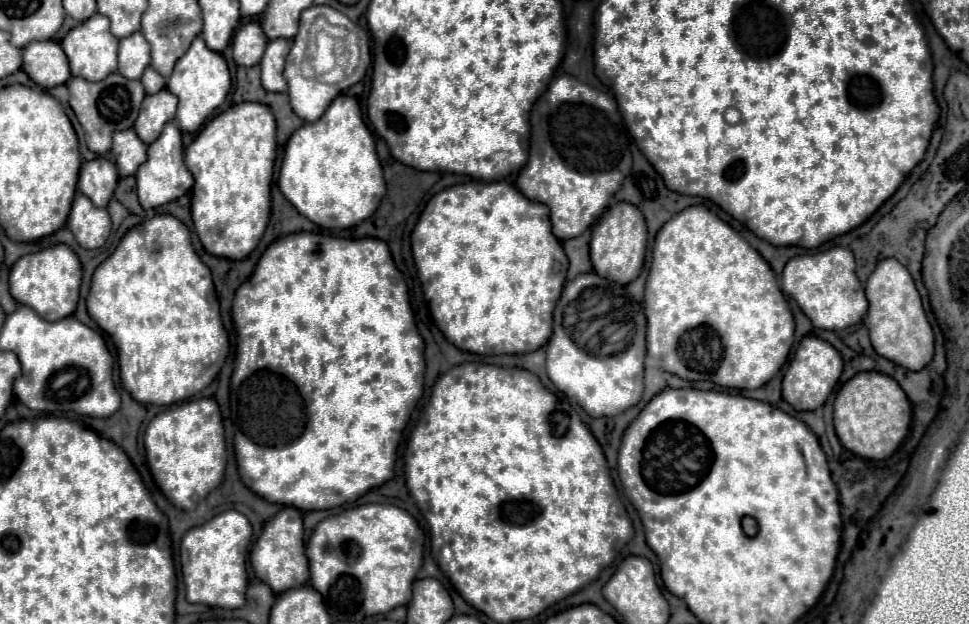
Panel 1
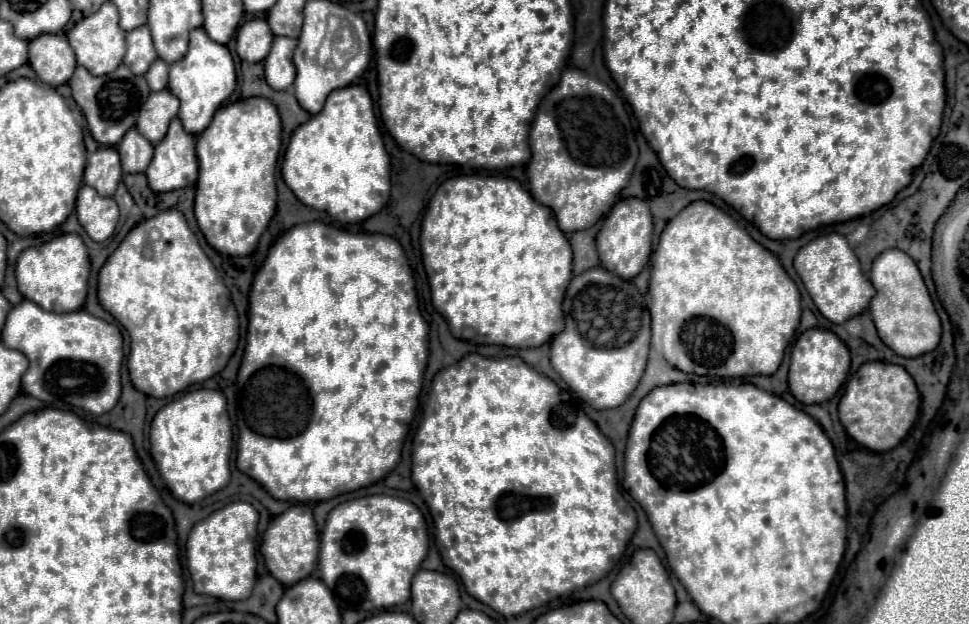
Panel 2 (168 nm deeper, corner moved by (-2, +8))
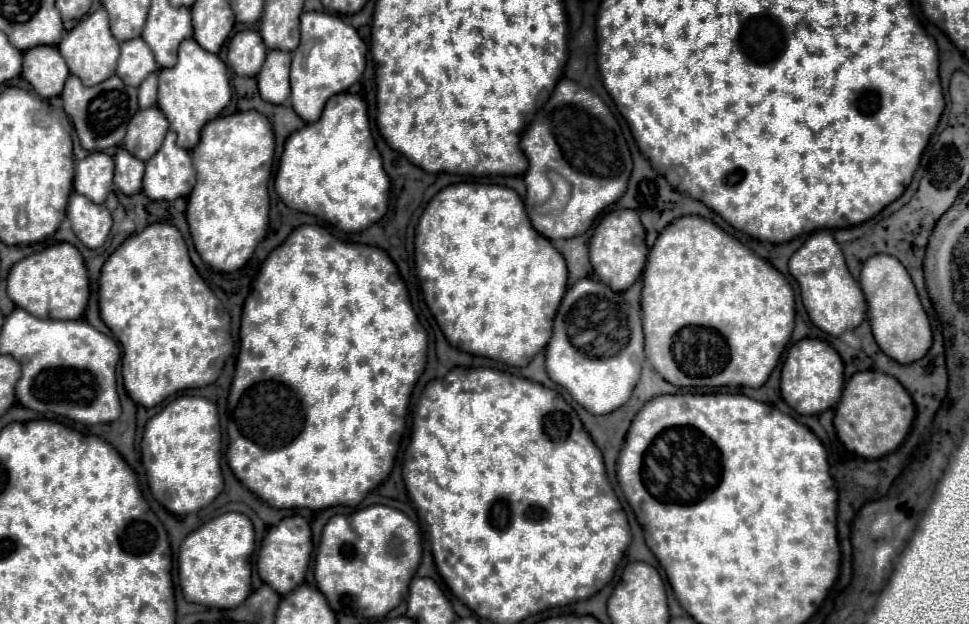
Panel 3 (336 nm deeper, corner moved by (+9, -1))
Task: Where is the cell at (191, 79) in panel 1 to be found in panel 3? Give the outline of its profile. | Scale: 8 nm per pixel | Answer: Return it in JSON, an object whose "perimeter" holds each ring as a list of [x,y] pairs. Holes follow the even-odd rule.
{"perimeter":[[[186,38],[180,44],[176,66],[164,68],[158,74],[158,106],[164,110],[170,128],[178,134],[176,144],[184,150],[196,146],[204,122],[216,118],[228,106],[230,98],[232,90],[224,62],[216,54],[208,54],[202,46],[196,46],[194,38]]]}

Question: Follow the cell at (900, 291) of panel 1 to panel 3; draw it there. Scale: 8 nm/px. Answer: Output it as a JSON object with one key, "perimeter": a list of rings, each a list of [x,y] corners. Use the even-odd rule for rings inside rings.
{"perimeter":[[[888,254],[870,256],[862,266],[860,286],[868,302],[868,318],[880,350],[900,364],[920,360],[932,346],[932,330],[906,268]]]}

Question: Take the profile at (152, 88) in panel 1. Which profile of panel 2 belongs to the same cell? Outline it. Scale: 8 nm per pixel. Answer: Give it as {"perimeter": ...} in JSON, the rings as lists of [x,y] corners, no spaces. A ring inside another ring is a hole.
{"perimeter":[[[157,59],[151,69],[147,71],[147,83],[151,91],[159,91],[159,89],[167,89],[167,73],[169,73],[169,65],[161,59]]]}

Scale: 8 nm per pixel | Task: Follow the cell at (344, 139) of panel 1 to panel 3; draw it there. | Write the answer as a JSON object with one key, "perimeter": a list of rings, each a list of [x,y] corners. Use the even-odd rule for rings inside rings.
{"perimeter":[[[348,92],[332,96],[326,102],[324,114],[320,116],[318,122],[296,130],[286,140],[284,152],[280,156],[280,166],[274,180],[274,188],[288,208],[320,216],[342,232],[362,232],[386,214],[390,182],[382,168],[382,158],[372,140],[366,104],[360,96],[348,94]]]}

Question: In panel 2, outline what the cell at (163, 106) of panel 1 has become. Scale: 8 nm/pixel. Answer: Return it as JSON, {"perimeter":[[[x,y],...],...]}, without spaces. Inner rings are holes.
{"perimeter":[[[169,89],[151,93],[143,103],[143,109],[139,111],[137,119],[139,133],[143,133],[143,137],[147,137],[151,145],[157,145],[165,137],[167,125],[177,115],[177,111],[179,99]]]}

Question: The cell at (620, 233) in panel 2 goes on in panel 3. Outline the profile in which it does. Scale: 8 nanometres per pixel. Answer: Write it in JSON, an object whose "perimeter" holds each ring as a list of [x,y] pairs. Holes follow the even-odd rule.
{"perimeter":[[[634,210],[608,212],[600,220],[600,224],[596,226],[596,230],[588,242],[590,264],[592,264],[598,280],[616,292],[624,292],[626,288],[630,288],[638,280],[638,276],[642,274],[642,268],[646,264],[648,246],[646,246],[644,238],[646,238],[644,226]]]}

